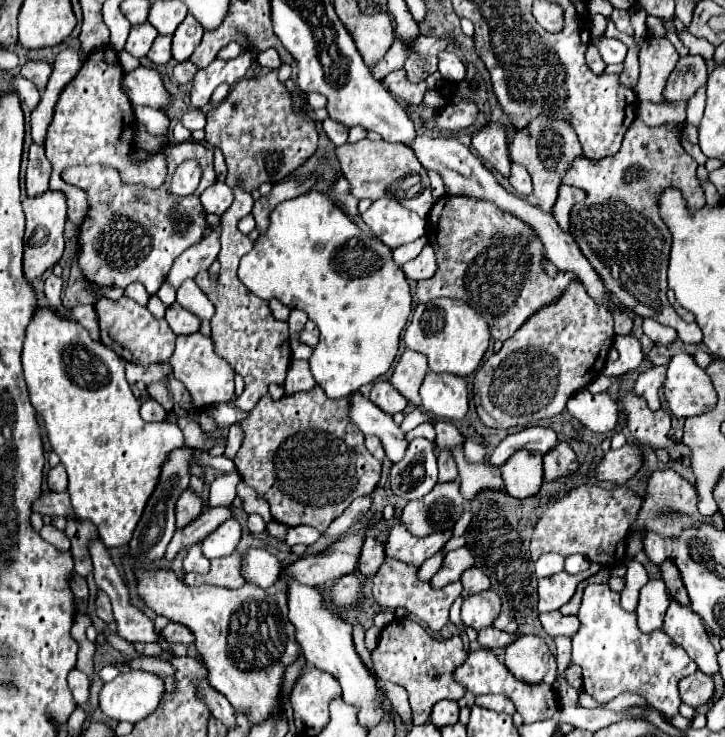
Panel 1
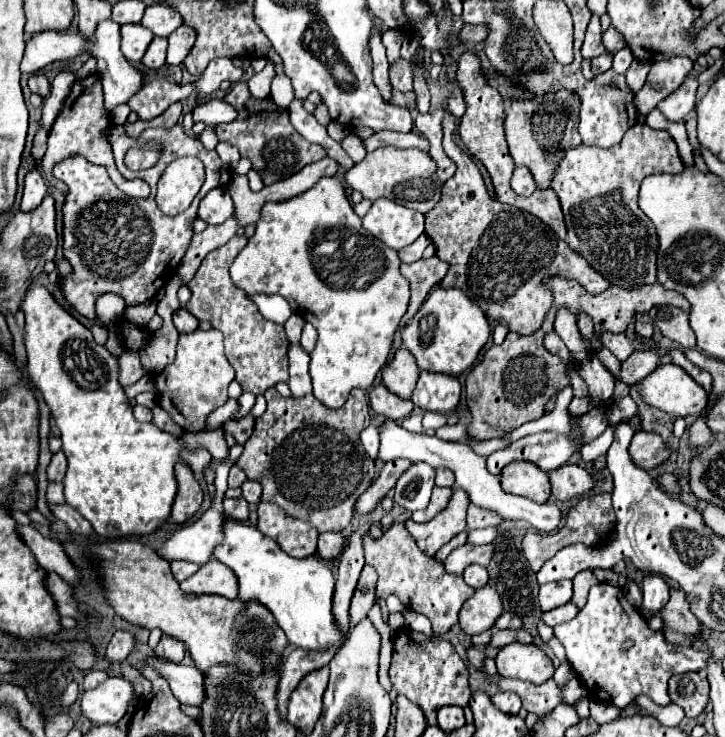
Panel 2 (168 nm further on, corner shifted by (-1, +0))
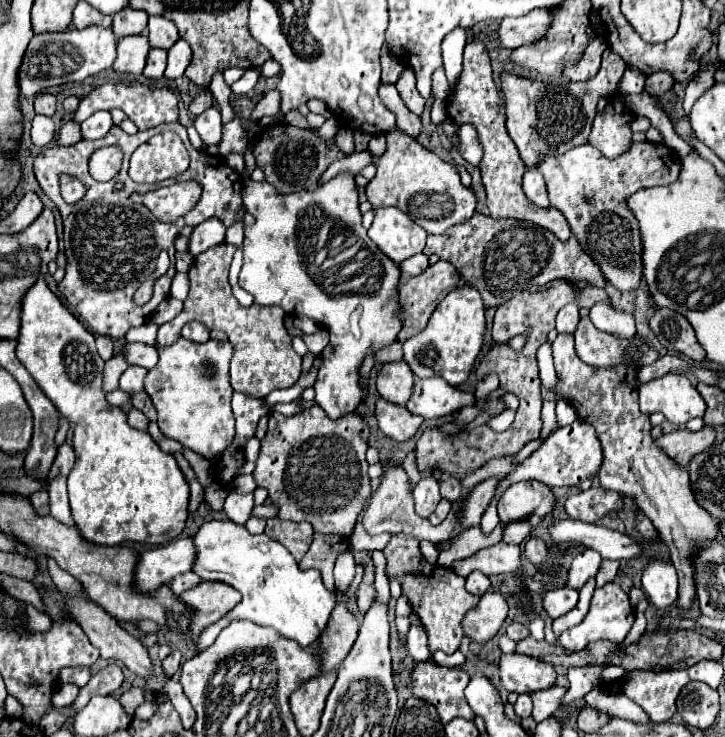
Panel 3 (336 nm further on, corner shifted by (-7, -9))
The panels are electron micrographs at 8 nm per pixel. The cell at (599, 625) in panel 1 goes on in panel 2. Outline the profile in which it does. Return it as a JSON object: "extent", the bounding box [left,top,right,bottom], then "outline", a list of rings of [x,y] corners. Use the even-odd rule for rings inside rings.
{"extent":[554,582,708,708],"outline":[[[604,582],[592,586],[584,610],[580,610],[574,620],[554,626],[554,636],[562,642],[566,660],[584,682],[588,694],[596,700],[610,702],[620,708],[640,694],[652,698],[660,706],[670,704],[670,676],[688,670],[700,672],[706,668],[708,662],[706,650],[696,650],[690,646],[676,648],[668,644],[664,640],[664,634],[658,630],[650,630],[640,612],[626,602],[622,588]],[[628,638],[634,640],[634,646],[630,650],[620,650],[624,640]]]}

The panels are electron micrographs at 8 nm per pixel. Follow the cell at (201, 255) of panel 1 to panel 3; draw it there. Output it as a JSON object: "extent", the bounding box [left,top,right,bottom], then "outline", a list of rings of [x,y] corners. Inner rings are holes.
{"extent":[318,149,376,185],"outline":[[[366,149],[366,151],[358,151],[358,153],[352,153],[352,155],[346,155],[344,159],[340,159],[340,161],[334,161],[324,173],[322,173],[322,177],[320,177],[320,181],[318,181],[318,185],[322,185],[322,183],[326,183],[328,179],[332,179],[332,177],[336,177],[336,175],[340,175],[340,173],[350,173],[350,175],[358,175],[366,165],[370,165],[370,163],[376,163],[376,157]]]}

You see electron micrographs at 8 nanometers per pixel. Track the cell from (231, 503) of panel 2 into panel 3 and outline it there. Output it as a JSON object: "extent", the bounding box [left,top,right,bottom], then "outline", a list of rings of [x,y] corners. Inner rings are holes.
{"extent":[250,503,276,519],"outline":[[[264,503],[264,505],[256,505],[250,513],[250,517],[262,517],[262,519],[268,519],[268,517],[276,517],[276,507],[270,503]]]}

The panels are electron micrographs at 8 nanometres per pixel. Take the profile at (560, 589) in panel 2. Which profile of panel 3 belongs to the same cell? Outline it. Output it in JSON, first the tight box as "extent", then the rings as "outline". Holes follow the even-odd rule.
{"extent":[544,587,578,619],"outline":[[[560,587],[544,593],[544,609],[552,619],[562,617],[570,609],[574,609],[576,603],[578,603],[578,591],[568,587]]]}

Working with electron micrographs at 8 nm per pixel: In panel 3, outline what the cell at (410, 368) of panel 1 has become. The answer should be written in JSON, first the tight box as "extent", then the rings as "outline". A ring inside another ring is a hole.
{"extent":[376,361,414,405],"outline":[[[404,361],[396,363],[386,363],[376,379],[376,389],[382,399],[396,403],[396,405],[406,405],[414,387],[414,373]]]}

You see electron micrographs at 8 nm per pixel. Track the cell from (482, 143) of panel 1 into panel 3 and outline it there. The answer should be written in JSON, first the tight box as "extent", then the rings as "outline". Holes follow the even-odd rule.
{"extent":[446,41,570,241],"outline":[[[472,41],[464,49],[464,69],[458,79],[456,89],[450,93],[450,99],[446,103],[448,117],[454,119],[456,123],[472,123],[478,131],[478,143],[482,145],[482,161],[480,161],[480,171],[482,171],[482,181],[488,191],[488,209],[492,217],[514,217],[520,221],[530,221],[534,225],[540,225],[548,231],[552,231],[560,241],[570,239],[570,227],[566,223],[566,217],[554,209],[540,209],[534,207],[522,189],[522,178],[524,175],[524,163],[518,155],[518,149],[514,147],[514,141],[510,139],[506,131],[506,113],[504,113],[504,99],[492,79],[492,67],[490,67],[490,57],[480,41]]]}

